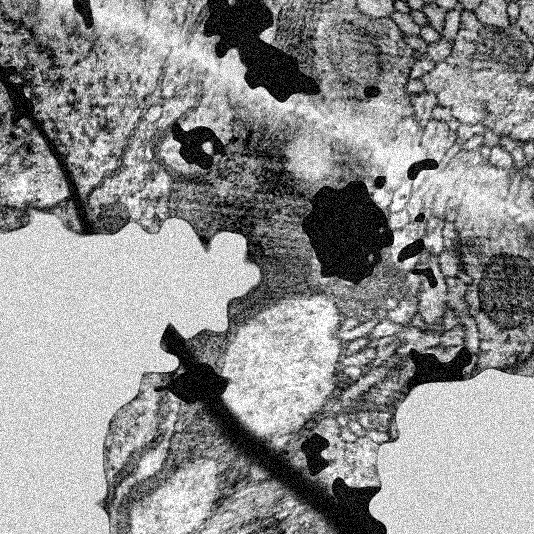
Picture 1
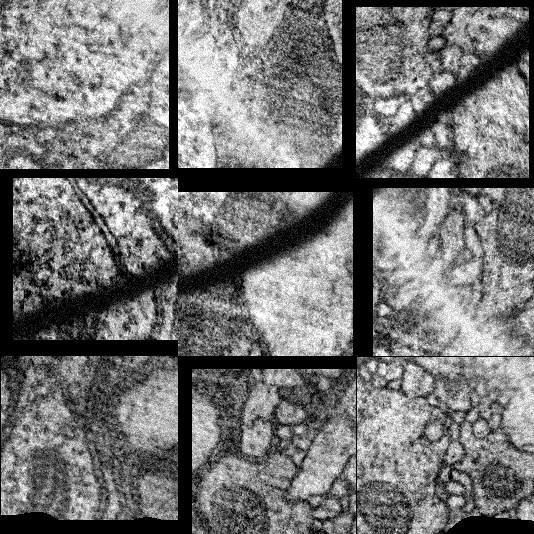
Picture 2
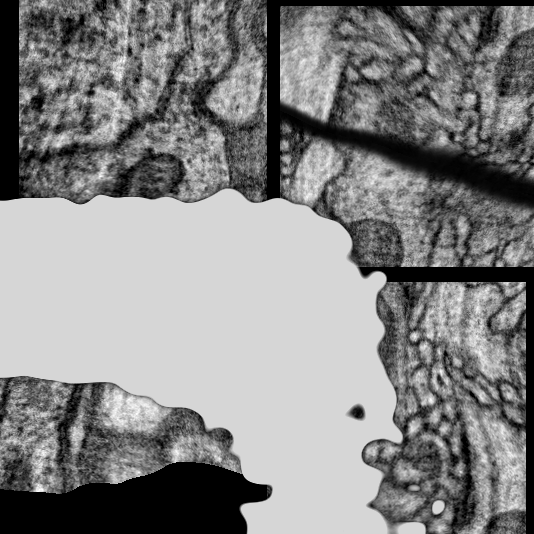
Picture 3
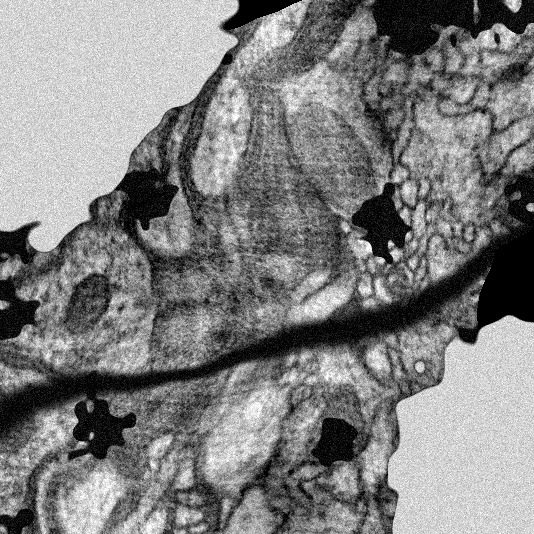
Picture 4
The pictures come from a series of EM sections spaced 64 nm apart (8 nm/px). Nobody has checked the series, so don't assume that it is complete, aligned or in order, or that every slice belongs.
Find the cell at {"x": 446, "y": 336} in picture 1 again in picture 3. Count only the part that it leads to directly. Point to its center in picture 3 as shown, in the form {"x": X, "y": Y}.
{"x": 468, "y": 100}

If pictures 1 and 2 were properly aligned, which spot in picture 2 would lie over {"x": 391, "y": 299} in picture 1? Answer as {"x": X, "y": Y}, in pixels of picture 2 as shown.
{"x": 407, "y": 215}

